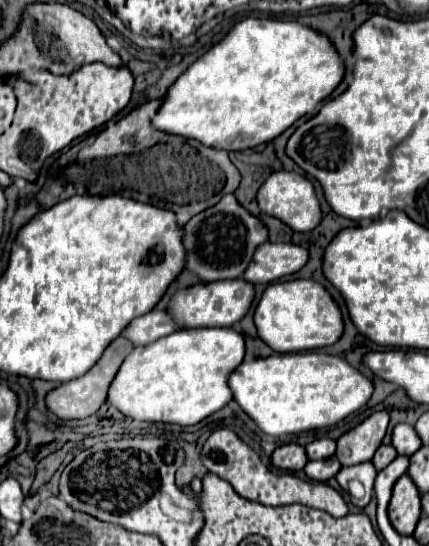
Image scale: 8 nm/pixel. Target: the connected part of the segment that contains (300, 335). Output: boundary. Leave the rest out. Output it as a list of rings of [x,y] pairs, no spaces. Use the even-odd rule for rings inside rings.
[[[311,279],[271,283],[255,307],[253,323],[257,327],[257,337],[277,353],[297,353],[327,347],[343,333],[339,307],[331,295]]]

